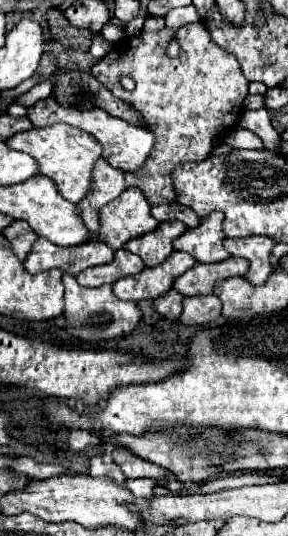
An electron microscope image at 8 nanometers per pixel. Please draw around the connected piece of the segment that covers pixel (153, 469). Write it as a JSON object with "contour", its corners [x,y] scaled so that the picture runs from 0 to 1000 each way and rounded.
{"contour":[[[406,834],[392,841],[392,860],[420,871],[420,879],[434,882],[434,890],[524,890],[524,894],[566,894],[580,890],[580,875],[476,853],[469,845],[455,845],[441,834]]]}

